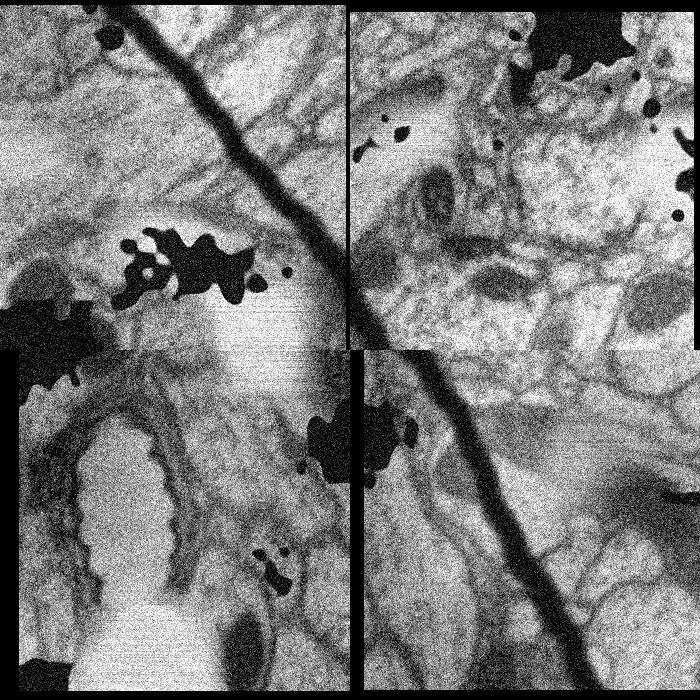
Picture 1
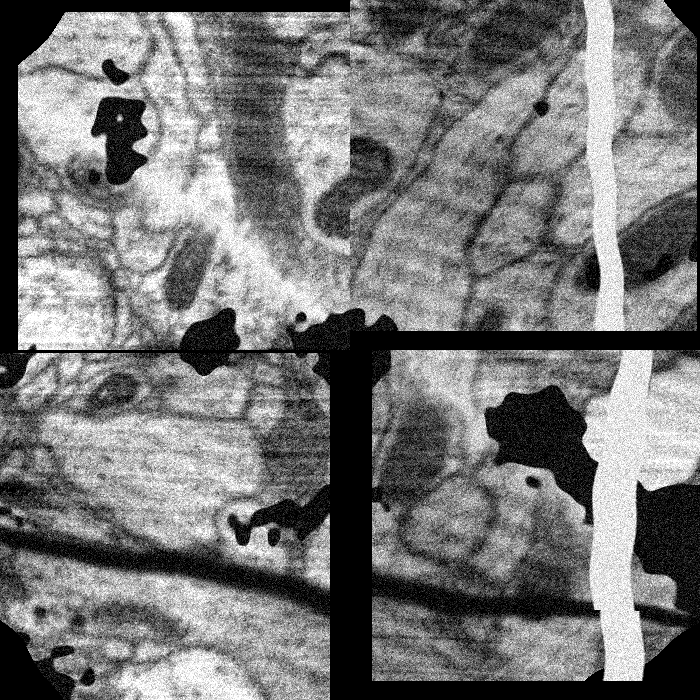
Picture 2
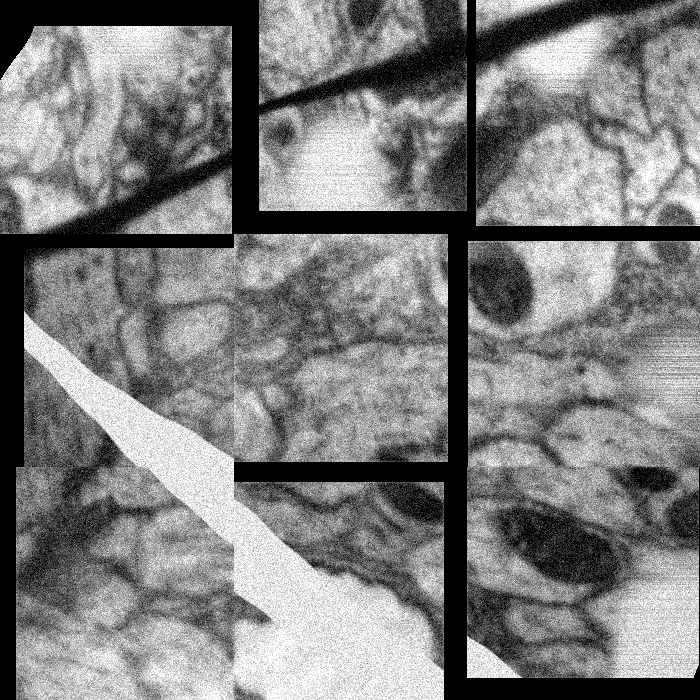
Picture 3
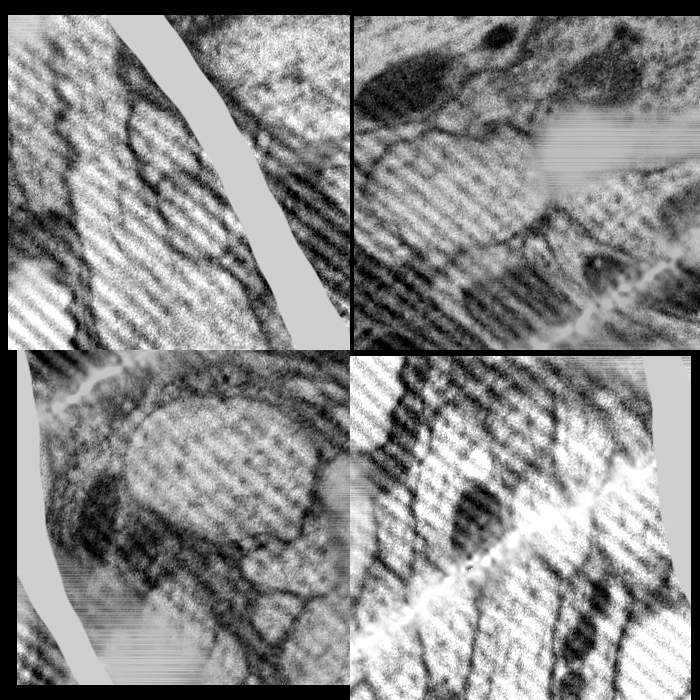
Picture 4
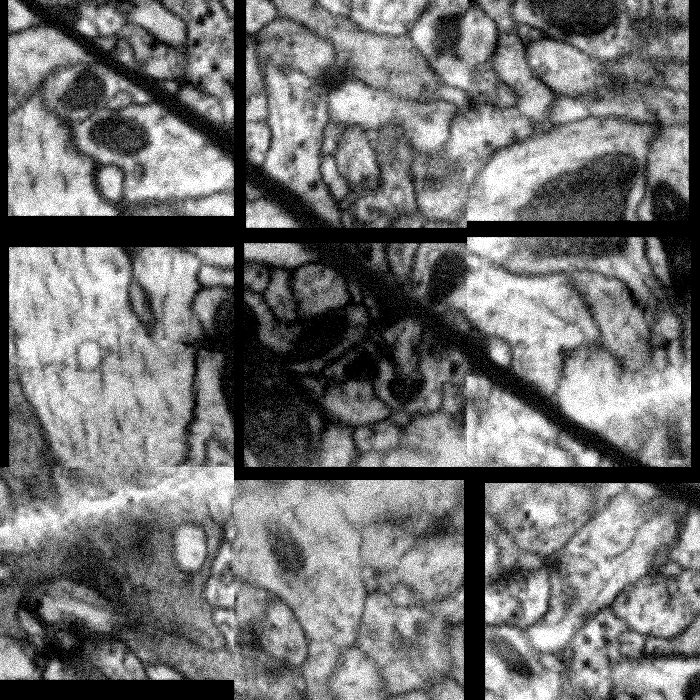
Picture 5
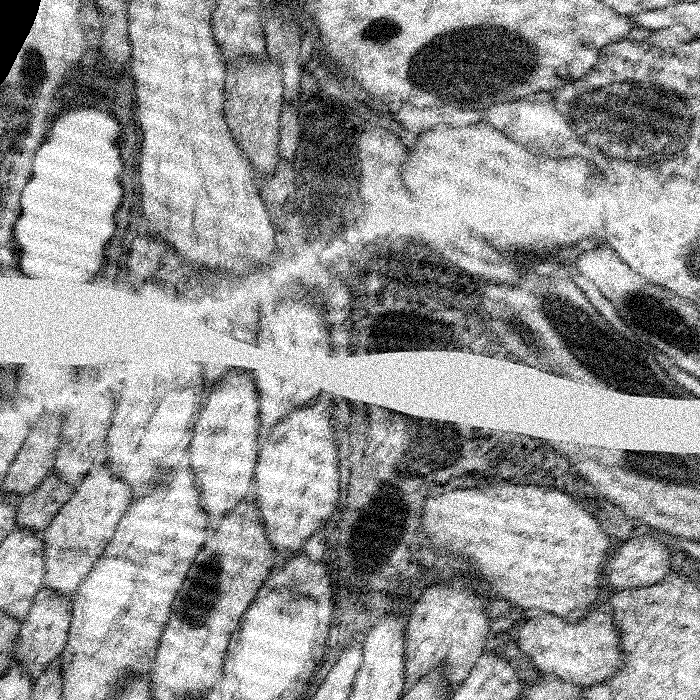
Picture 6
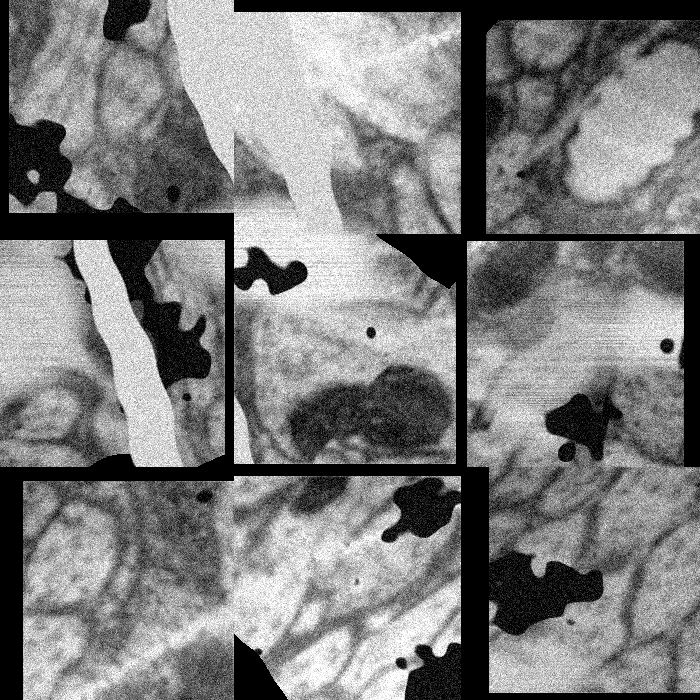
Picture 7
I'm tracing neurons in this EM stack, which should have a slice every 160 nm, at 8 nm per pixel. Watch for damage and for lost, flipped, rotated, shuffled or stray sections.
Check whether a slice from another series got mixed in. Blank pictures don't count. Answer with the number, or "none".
5

